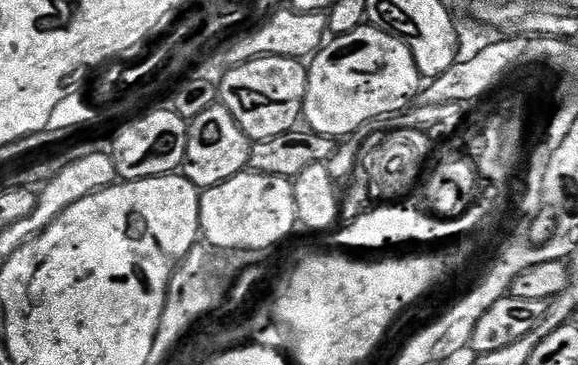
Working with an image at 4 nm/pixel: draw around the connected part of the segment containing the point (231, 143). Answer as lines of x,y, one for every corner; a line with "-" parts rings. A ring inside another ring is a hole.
216,105
212,109
204,109
200,117
189,120
188,149
186,162
180,168
181,174
199,189
220,185
228,181
228,177
236,177
249,168
251,142
227,107

